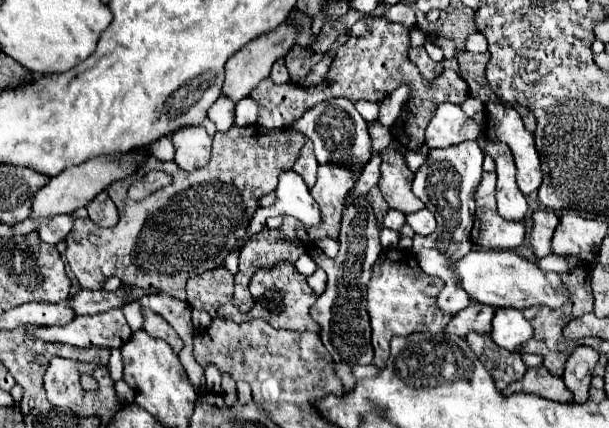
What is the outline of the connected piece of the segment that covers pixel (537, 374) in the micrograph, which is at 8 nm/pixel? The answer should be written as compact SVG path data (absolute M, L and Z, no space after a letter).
M546 367L528 369L520 383L512 383L502 391L502 395L514 395L514 393L530 393L530 395L538 395L558 403L572 401L572 393L566 389L562 377L550 375Z

